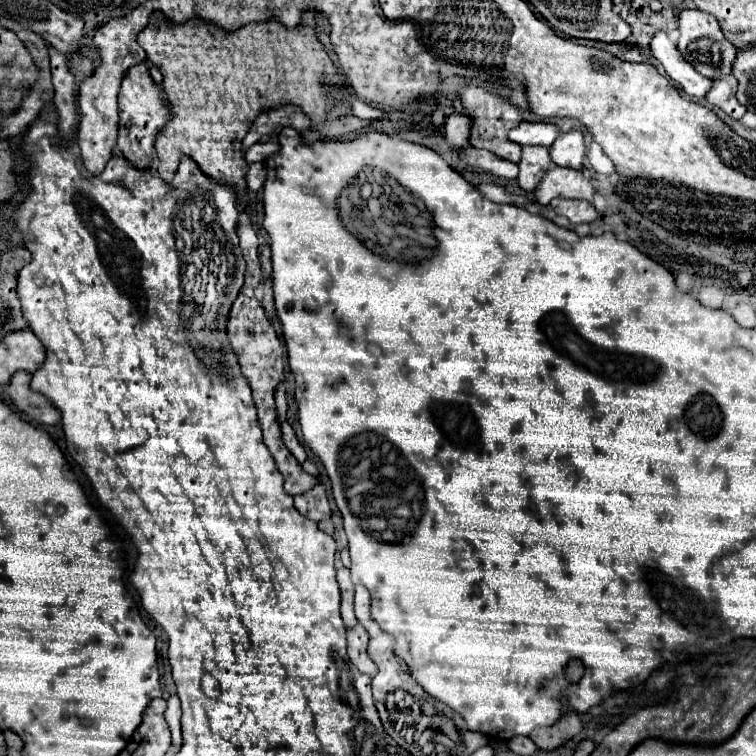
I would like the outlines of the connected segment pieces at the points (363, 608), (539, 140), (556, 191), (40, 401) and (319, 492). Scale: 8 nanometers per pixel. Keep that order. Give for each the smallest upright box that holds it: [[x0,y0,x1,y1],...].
[[355,585,385,633],[507,123,559,147],[535,167,595,205],[7,371,61,425],[295,483,331,521]]

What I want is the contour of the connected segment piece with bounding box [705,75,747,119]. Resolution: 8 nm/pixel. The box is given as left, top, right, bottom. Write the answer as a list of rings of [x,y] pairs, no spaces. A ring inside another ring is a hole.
[[[725,75],[723,79],[715,79],[713,81],[713,87],[707,93],[705,101],[711,103],[713,107],[723,109],[729,117],[741,119],[747,109],[737,101],[735,93],[737,93],[737,79],[733,75]]]

